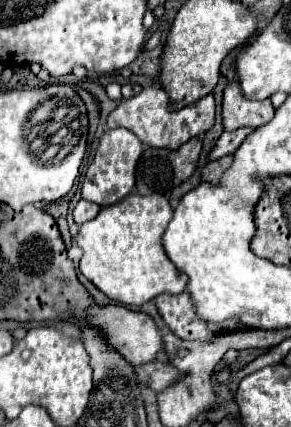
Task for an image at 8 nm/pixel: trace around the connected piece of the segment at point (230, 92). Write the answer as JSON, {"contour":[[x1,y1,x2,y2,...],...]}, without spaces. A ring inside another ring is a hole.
{"contour":[[239,80,227,84,223,92,223,124,225,130,237,130,241,126,259,128,273,118,275,110,271,100,247,100,241,92]]}

